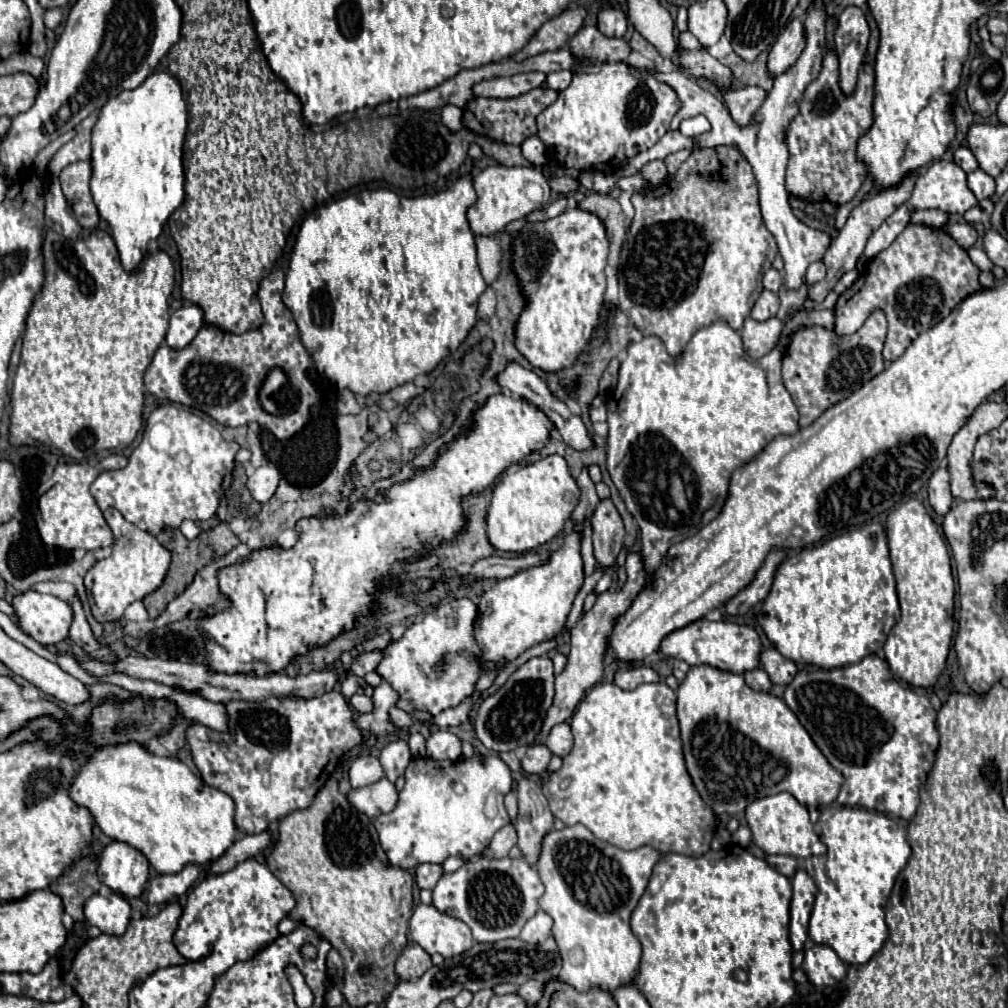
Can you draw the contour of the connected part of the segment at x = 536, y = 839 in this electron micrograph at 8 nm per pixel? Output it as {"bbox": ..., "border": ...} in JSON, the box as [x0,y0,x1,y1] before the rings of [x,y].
{"bbox":[513,778,553,866],"border":[[[521,778],[517,786],[519,816],[513,822],[519,836],[519,850],[529,866],[535,866],[541,854],[543,838],[553,830],[553,814],[547,806],[547,798],[541,792],[541,784],[533,778]]]}

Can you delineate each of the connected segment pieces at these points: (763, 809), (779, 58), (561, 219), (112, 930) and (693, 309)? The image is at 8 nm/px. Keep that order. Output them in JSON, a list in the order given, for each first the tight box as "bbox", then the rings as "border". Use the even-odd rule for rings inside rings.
[{"bbox":[745,792,827,858],"border":[[[789,792],[755,800],[751,806],[747,806],[745,818],[753,832],[753,842],[765,854],[789,854],[795,858],[809,858],[809,856],[823,856],[827,852],[827,846],[823,846],[817,832],[813,830],[807,808],[801,806]]]},{"bbox":[767,20,805,78],"border":[[[791,20],[787,28],[779,34],[775,40],[769,58],[767,58],[767,70],[775,78],[779,74],[785,74],[799,58],[799,54],[805,48],[805,36],[803,36],[803,22]]]},{"bbox":[513,208,609,372],"border":[[[567,208],[565,212],[561,212],[557,218],[553,220],[545,220],[545,222],[527,222],[525,228],[519,232],[519,236],[513,240],[513,270],[517,272],[519,276],[519,282],[523,286],[523,292],[525,296],[529,296],[529,306],[523,310],[521,318],[519,318],[519,324],[515,328],[515,346],[517,350],[529,360],[531,366],[535,368],[541,368],[545,372],[559,372],[563,368],[569,368],[577,362],[577,358],[581,356],[581,352],[589,346],[591,342],[591,336],[595,332],[595,328],[599,326],[599,314],[603,310],[603,298],[605,298],[605,266],[607,266],[607,252],[609,252],[609,242],[607,242],[607,236],[605,236],[605,226],[603,222],[591,214],[591,212],[585,212],[585,210],[579,210],[579,208]]]},{"bbox":[83,892,131,936],"border":[[[115,892],[109,896],[93,894],[85,902],[83,908],[85,908],[87,922],[97,926],[101,932],[121,936],[127,930],[131,906],[123,896],[119,896]]]},{"bbox":[617,146,778,356],"border":[[[719,146],[719,148],[713,148],[713,150],[695,150],[681,164],[681,168],[677,170],[675,176],[669,176],[667,182],[663,182],[659,188],[645,188],[641,192],[635,192],[631,196],[631,202],[635,206],[635,218],[633,218],[629,234],[627,234],[627,252],[623,256],[625,260],[621,262],[619,274],[617,274],[619,276],[619,302],[617,302],[617,306],[629,318],[629,322],[633,326],[637,326],[643,332],[643,336],[649,336],[649,334],[659,336],[665,342],[667,352],[671,356],[677,356],[683,350],[683,346],[687,346],[687,342],[691,340],[691,336],[699,328],[709,326],[715,320],[725,320],[731,328],[739,330],[743,326],[745,318],[751,314],[751,308],[755,306],[757,296],[763,290],[763,286],[761,286],[763,271],[771,267],[771,263],[778,254],[777,243],[773,236],[767,232],[765,224],[763,224],[761,210],[759,210],[757,182],[755,182],[755,176],[751,172],[751,166],[743,158],[743,154],[735,146]]]}]

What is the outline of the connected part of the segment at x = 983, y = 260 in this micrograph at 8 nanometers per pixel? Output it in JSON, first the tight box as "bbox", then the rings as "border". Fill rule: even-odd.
{"bbox":[967,246,993,270],"border":[[[973,246],[967,250],[971,260],[979,266],[979,270],[993,270],[993,262],[987,258],[987,254],[981,250],[981,247]]]}

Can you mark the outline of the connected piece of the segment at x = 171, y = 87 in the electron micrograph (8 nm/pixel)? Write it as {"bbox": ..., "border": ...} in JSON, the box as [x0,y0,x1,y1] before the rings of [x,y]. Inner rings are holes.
{"bbox":[91,72,187,272],"border":[[[167,72],[151,74],[139,88],[119,94],[103,106],[91,134],[91,194],[99,216],[109,225],[121,264],[133,272],[147,254],[151,240],[163,232],[169,216],[185,200],[183,142],[187,104],[179,82]]]}

